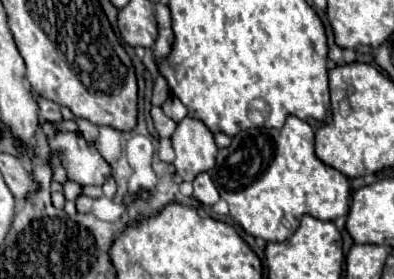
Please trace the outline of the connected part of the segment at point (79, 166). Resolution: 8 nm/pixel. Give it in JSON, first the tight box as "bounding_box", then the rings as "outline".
{"bounding_box":[49,132,111,186],"outline":[[[59,132],[57,136],[49,138],[49,146],[63,148],[63,166],[67,176],[81,186],[103,186],[111,176],[111,166],[107,160],[79,132]]]}

